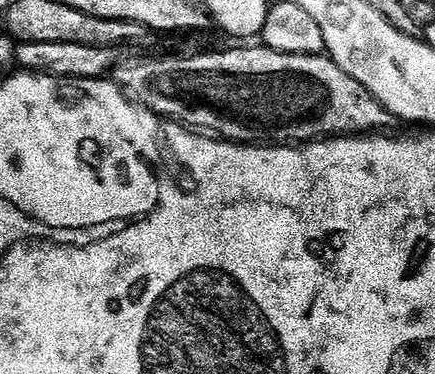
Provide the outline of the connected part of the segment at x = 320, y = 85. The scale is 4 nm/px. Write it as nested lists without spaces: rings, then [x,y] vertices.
[[[241,44],[238,50],[217,50],[214,54],[189,54],[186,58],[133,58],[130,62],[122,61],[115,70],[115,81],[134,102],[146,106],[148,110],[155,111],[161,117],[172,120],[177,124],[184,124],[198,132],[209,136],[224,138],[226,142],[239,142],[242,144],[304,144],[330,136],[368,136],[374,132],[385,132],[389,125],[395,122],[391,112],[383,108],[383,104],[355,76],[347,76],[339,64],[325,54],[288,54],[269,50],[263,44]]]

